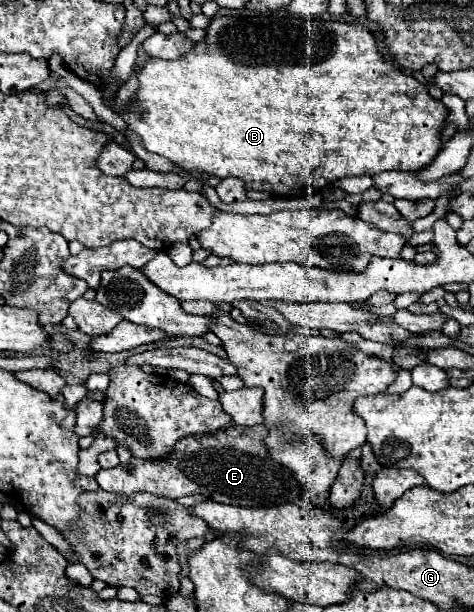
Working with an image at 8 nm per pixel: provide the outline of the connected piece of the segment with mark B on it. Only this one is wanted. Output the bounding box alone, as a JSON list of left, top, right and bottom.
[126,16,450,197]

